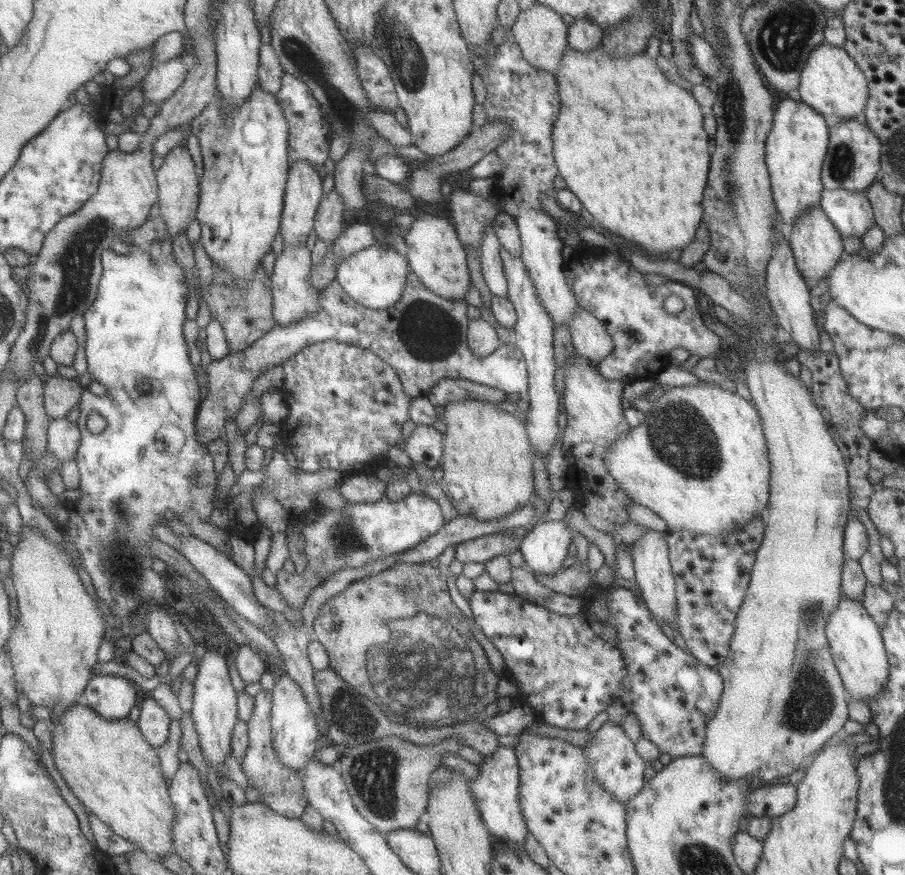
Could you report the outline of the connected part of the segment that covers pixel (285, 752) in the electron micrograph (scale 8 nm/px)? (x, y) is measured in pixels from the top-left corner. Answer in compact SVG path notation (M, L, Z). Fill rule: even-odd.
M284 671L276 674L270 693L273 698L270 708L270 737L273 739L274 751L281 764L301 774L307 761L320 746L315 716L306 703L301 686L297 686Z

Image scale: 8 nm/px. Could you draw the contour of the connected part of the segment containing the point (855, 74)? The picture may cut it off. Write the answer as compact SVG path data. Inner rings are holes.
M821 43L807 55L800 72L798 88L794 94L801 102L823 117L833 115L845 120L855 118L857 114L864 111L868 88L864 74L842 46Z

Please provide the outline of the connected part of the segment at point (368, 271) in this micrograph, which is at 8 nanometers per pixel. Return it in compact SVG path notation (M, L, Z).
M373 244L346 256L335 269L335 280L357 304L371 310L385 310L400 298L407 278L407 262L392 248Z

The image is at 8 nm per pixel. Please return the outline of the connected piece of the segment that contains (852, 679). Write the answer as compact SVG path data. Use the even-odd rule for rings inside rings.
M840 596L837 608L831 613L824 628L833 664L839 673L843 688L853 700L868 702L888 684L888 662L880 629L871 620L858 600Z

